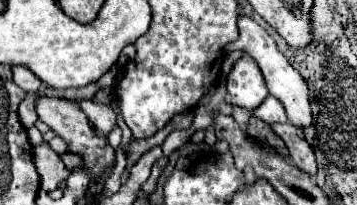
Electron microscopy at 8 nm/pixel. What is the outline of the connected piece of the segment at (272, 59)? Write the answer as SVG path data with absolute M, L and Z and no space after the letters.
M239 17L239 39L227 44L224 48L226 53L239 50L247 55L251 55L255 59L255 63L259 65L263 77L265 77L265 83L267 83L267 89L269 89L269 95L273 95L275 99L279 99L287 111L287 117L289 117L289 123L293 123L295 127L309 127L313 123L313 117L311 117L311 103L309 103L309 87L307 83L303 81L303 77L291 67L291 63L285 59L285 55L277 49L275 41L269 37L269 33L259 27L251 17Z

